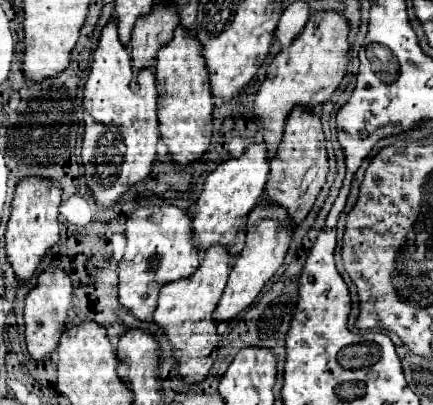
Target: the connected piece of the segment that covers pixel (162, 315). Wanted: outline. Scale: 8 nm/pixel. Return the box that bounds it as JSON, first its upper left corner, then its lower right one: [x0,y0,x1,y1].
[153,244,233,382]

